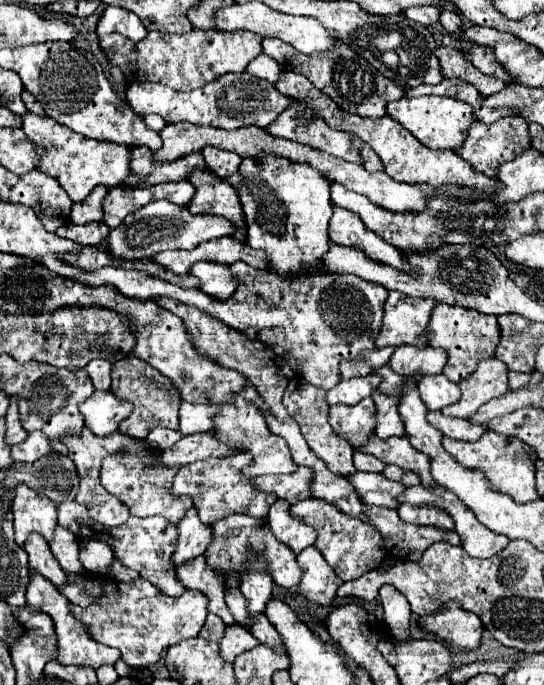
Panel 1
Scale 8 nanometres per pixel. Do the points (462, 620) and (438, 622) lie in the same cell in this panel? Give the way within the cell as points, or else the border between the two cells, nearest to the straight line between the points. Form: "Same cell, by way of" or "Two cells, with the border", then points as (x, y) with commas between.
Same cell, by way of (449, 618)

